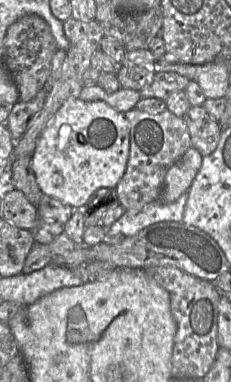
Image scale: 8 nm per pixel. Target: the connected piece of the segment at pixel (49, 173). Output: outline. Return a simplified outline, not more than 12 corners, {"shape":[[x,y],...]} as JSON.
{"shape":[[66,101],[32,155],[43,194],[73,209],[116,189],[124,113]]}

